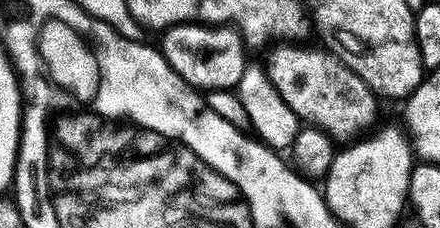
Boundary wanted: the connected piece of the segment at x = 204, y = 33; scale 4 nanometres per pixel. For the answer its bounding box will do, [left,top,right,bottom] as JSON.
[162,24,246,91]

